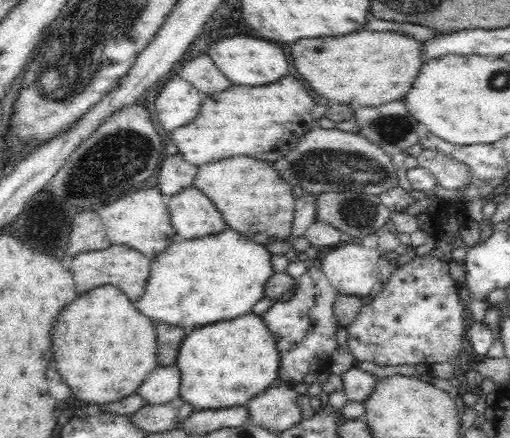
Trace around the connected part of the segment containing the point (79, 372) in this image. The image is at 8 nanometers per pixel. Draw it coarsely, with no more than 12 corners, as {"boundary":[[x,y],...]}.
{"boundary":[[113,285],[67,304],[52,362],[78,400],[133,395],[155,323]]}

